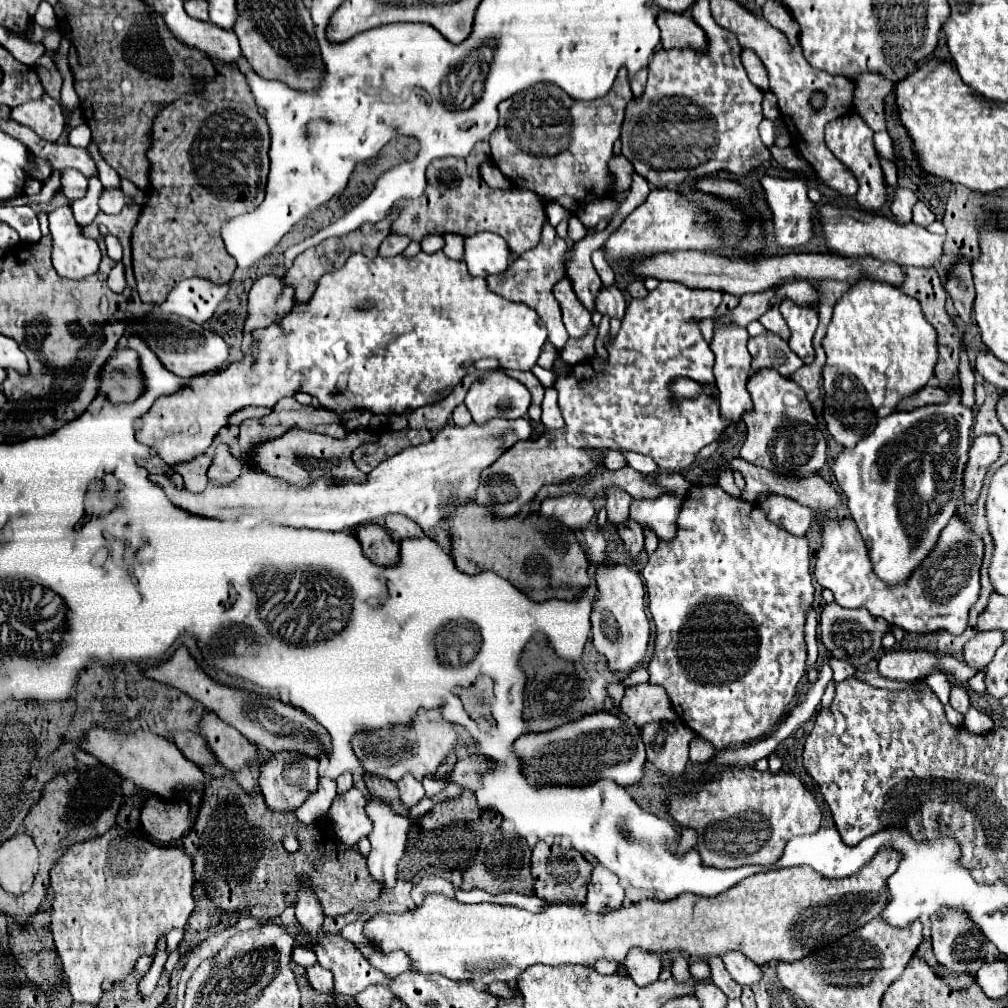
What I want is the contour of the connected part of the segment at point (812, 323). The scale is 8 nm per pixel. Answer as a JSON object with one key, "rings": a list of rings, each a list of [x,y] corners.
{"rings":[[[784,300],[780,304],[780,312],[782,312],[782,316],[792,332],[792,336],[788,340],[790,350],[794,354],[798,354],[804,360],[804,364],[810,364],[814,360],[812,336],[814,336],[814,330],[818,326],[818,312],[814,308],[796,306],[790,300]]]}

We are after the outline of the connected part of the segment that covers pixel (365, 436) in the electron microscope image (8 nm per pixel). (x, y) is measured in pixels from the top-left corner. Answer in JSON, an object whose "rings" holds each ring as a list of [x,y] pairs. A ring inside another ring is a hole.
{"rings":[[[296,428],[292,432],[286,432],[286,436],[280,436],[280,440],[272,440],[256,448],[256,464],[260,464],[262,472],[274,478],[282,478],[288,484],[300,488],[310,486],[320,476],[328,476],[330,480],[338,480],[338,482],[350,482],[358,478],[358,468],[352,464],[350,454],[352,448],[356,448],[356,444],[364,444],[364,440],[376,440],[376,436],[370,434],[368,430],[360,430],[360,432],[352,432],[348,440],[338,440]]]}

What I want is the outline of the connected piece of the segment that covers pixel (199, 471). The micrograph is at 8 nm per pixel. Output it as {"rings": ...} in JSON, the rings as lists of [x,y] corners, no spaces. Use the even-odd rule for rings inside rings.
{"rings":[[[202,454],[202,456],[196,456],[196,460],[190,460],[190,464],[178,464],[174,468],[174,472],[178,472],[184,478],[186,490],[204,492],[206,484],[208,484],[206,472],[208,472],[210,464],[212,464],[212,458]]]}

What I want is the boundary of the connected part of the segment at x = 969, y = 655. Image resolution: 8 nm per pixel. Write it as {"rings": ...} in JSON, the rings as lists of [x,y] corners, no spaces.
{"rings":[[[978,632],[964,646],[964,660],[970,668],[984,670],[990,662],[998,646],[1004,642],[1002,632]]]}

